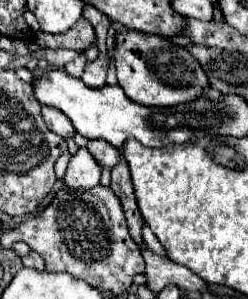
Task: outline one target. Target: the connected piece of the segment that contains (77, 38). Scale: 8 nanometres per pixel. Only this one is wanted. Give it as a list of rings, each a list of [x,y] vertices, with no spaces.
[[[79,19],[75,23],[75,27],[71,27],[71,31],[65,31],[63,35],[47,35],[37,31],[33,35],[33,41],[41,47],[49,47],[49,49],[75,49],[75,51],[85,51],[91,45],[97,45],[97,35],[93,25],[87,19]]]

